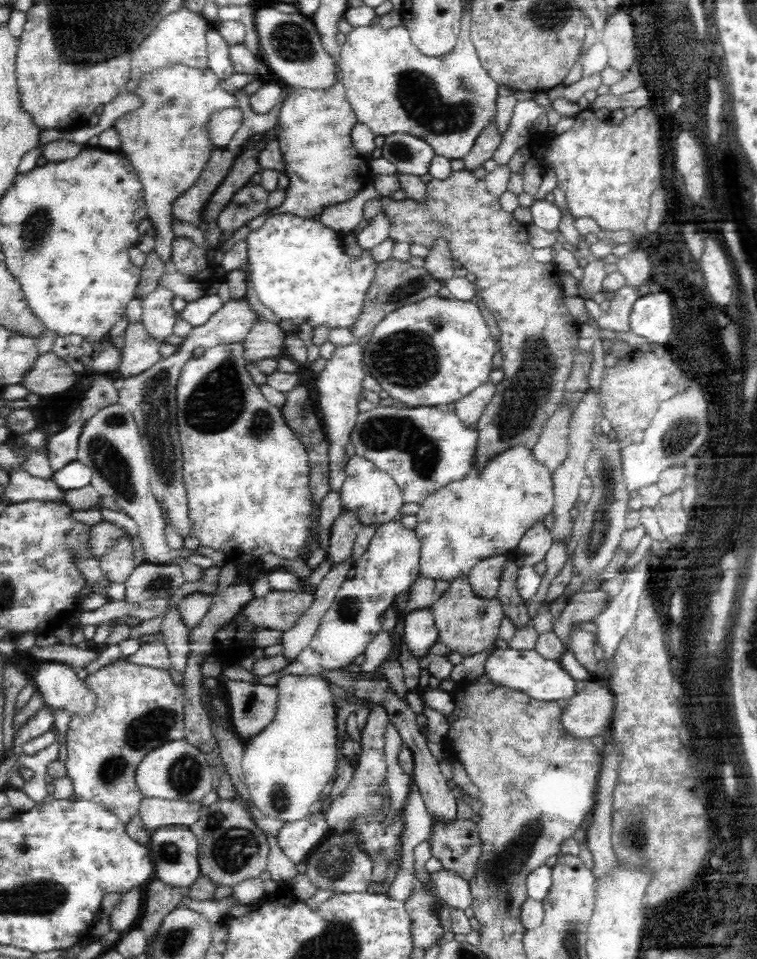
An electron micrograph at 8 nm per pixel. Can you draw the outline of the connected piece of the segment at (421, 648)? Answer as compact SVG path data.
M412 610L404 620L403 638L410 654L418 660L428 656L428 650L436 640L439 640L439 633L431 610Z

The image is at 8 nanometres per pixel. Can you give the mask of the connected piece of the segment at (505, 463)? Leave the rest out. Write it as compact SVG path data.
M522 444L490 457L486 464L470 472L464 480L454 480L424 499L417 513L416 536L421 542L419 576L446 580L468 576L472 567L492 556L510 554L528 528L543 520L555 506L551 473Z

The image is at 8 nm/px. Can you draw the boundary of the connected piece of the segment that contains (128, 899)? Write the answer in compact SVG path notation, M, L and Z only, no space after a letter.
M139 888L123 893L121 901L113 908L110 917L112 930L117 930L120 936L132 929L141 916L142 910L142 890Z

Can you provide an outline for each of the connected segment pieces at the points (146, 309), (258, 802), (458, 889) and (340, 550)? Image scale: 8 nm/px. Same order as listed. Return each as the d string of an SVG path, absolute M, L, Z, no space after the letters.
M158 285L154 292L141 300L141 323L146 327L148 336L158 344L165 343L164 339L173 334L172 327L177 320L171 305L173 296L170 288Z
M282 676L275 688L278 689L278 702L274 720L245 741L241 765L252 802L263 815L285 823L302 820L308 815L310 806L320 800L324 786L334 776L336 763L339 762L336 705L329 683L319 676Z
M441 869L433 872L431 879L436 883L440 898L449 907L466 910L471 906L472 897L469 883L460 878L455 872Z
M342 510L335 518L330 530L330 545L325 554L325 558L330 560L332 567L350 558L362 526L357 514L351 510Z

